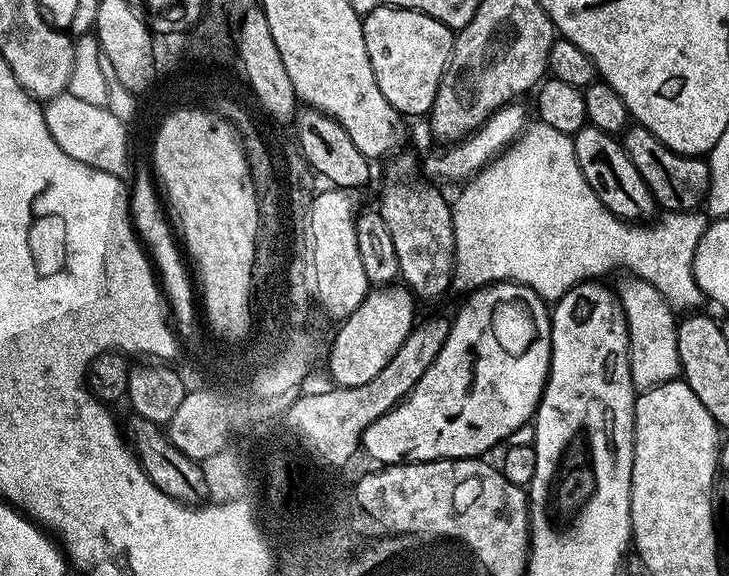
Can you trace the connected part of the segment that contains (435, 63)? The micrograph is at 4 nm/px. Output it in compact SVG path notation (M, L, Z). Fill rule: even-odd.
M387 2L363 17L366 54L374 66L374 78L382 98L401 117L424 116L432 111L440 79L452 59L453 29L413 8L391 8Z

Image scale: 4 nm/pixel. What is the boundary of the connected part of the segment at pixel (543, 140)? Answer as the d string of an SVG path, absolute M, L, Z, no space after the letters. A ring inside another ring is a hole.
M536 122L527 127L515 144L509 145L495 161L468 180L460 190L460 197L452 204L454 250L456 251L456 264L452 267L452 288L455 291L471 294L477 288L485 288L487 284L497 284L503 280L509 280L515 284L530 286L530 290L538 293L545 302L555 302L562 299L570 290L574 290L574 286L595 281L597 278L604 278L607 272L616 272L619 268L625 268L628 271L625 273L631 274L635 279L650 282L650 286L654 286L654 290L658 290L658 294L662 294L664 301L672 307L673 313L692 314L703 309L700 307L706 304L704 291L700 289L694 278L694 256L702 234L708 229L709 217L703 211L697 210L694 212L668 212L664 214L664 217L661 215L651 226L644 222L619 220L610 210L606 210L606 206L602 206L598 194L594 194L594 190L590 190L590 182L586 182L586 178L582 178L582 170L578 170L578 158L574 158L572 137L562 134L562 130L554 130L554 126Z

